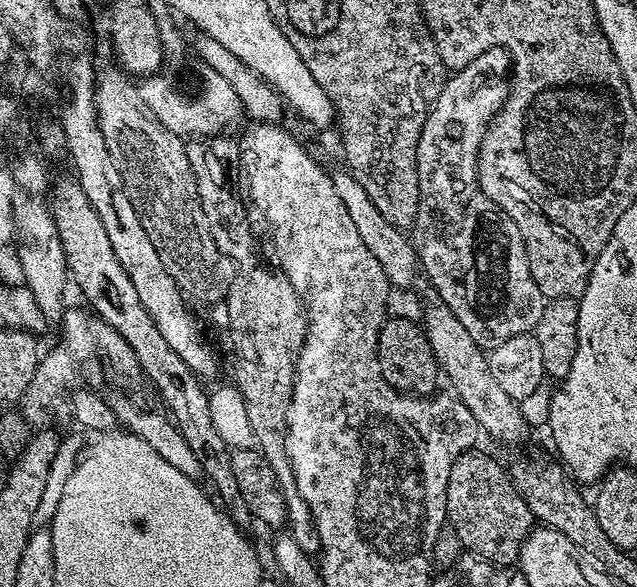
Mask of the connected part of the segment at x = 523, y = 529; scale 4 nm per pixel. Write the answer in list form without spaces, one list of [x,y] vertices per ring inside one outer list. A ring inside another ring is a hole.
[[[468,449],[454,460],[447,479],[445,519],[454,526],[469,555],[506,568],[519,559],[521,544],[532,531],[535,520],[509,471],[478,449]]]

